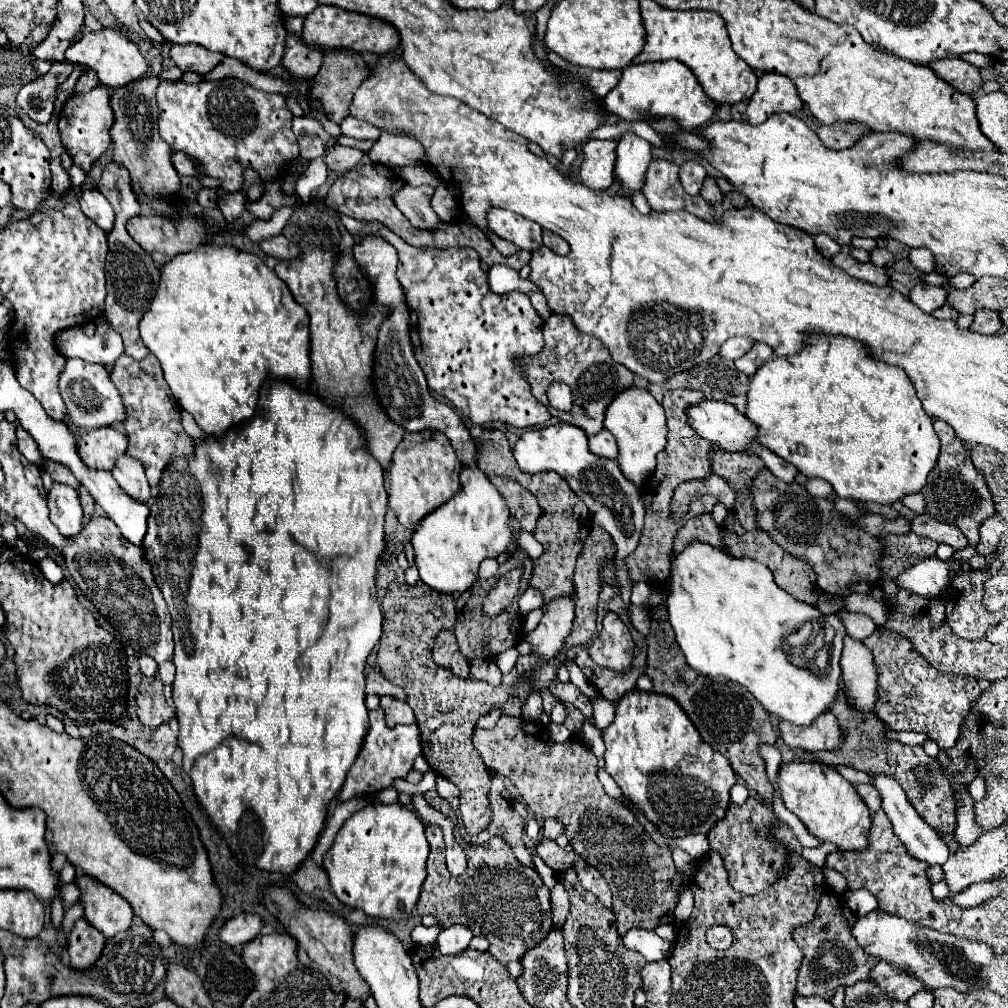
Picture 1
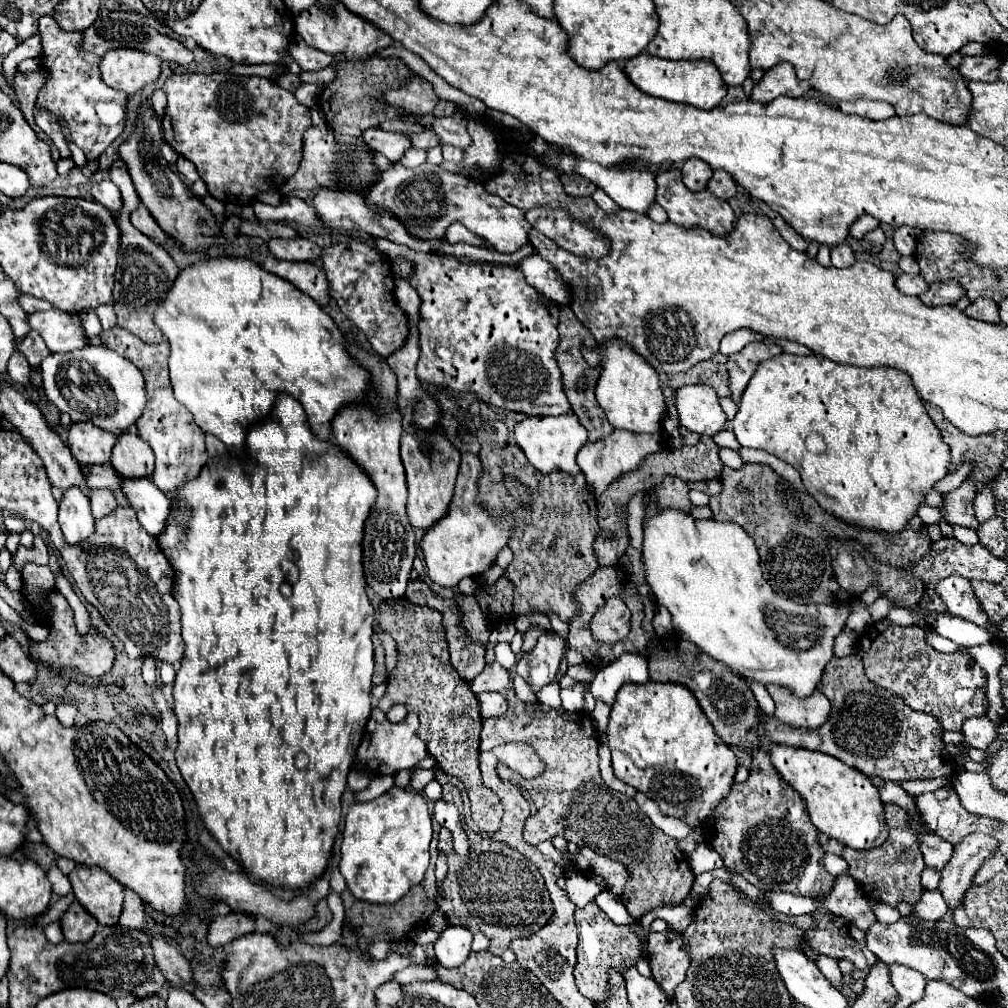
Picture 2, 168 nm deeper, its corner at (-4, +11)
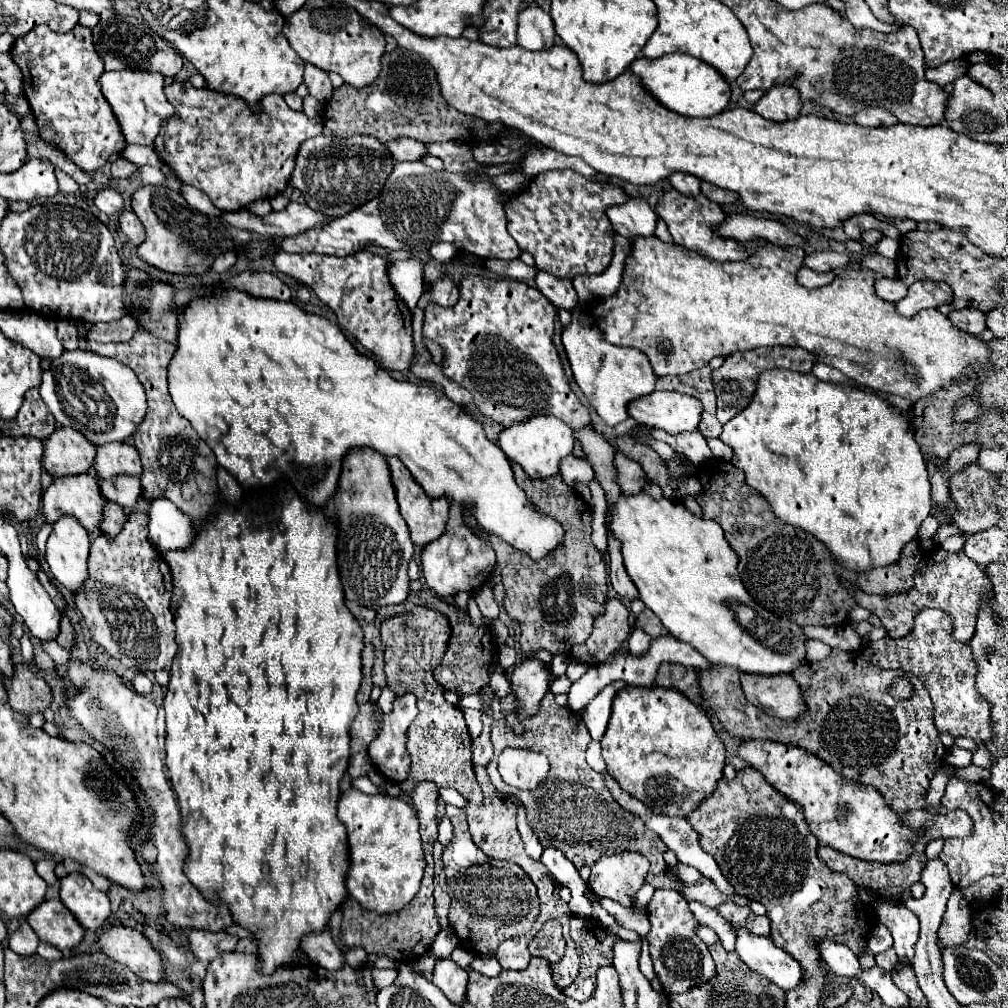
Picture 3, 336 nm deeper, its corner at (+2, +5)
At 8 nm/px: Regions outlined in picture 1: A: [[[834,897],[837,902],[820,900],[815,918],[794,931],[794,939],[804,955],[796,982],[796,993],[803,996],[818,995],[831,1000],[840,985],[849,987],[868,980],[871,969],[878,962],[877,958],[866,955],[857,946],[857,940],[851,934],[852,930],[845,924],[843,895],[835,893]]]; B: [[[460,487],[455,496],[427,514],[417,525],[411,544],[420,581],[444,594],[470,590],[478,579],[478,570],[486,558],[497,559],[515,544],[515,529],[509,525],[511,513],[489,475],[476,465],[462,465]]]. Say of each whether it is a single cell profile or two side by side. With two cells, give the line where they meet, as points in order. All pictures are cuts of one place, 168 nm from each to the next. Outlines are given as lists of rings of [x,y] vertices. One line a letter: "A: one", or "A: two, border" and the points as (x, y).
A: one
B: one

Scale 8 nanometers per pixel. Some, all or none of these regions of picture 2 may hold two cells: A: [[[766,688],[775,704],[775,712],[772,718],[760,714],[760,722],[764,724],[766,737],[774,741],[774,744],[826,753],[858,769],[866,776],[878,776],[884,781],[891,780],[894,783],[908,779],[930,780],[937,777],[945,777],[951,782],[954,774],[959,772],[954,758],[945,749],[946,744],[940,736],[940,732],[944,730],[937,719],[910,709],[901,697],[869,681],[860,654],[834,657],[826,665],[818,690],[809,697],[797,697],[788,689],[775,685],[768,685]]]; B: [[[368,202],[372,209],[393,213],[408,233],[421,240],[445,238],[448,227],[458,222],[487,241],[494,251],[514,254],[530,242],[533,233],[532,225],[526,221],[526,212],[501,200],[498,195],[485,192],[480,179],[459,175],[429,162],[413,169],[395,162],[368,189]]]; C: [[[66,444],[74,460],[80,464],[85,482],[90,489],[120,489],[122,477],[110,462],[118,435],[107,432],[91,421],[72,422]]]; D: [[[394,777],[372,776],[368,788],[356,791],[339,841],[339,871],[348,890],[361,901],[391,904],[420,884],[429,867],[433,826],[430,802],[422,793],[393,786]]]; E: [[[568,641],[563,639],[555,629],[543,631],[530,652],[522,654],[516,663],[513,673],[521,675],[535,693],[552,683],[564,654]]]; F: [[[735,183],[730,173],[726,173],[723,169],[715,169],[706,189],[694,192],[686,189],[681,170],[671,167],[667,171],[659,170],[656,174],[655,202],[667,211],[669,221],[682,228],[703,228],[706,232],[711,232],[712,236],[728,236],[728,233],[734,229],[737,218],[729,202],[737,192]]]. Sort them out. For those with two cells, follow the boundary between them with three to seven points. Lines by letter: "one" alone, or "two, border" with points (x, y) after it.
A: two, border (818, 689), (830, 704), (829, 716), (819, 727), (797, 727), (782, 722), (774, 715)
B: one
C: two, border (109, 462), (95, 463), (87, 466), (85, 464), (80, 465)
D: two, border (394, 786), (379, 796), (366, 801), (354, 802)
E: one
F: two, border (706, 189), (715, 196), (728, 201)

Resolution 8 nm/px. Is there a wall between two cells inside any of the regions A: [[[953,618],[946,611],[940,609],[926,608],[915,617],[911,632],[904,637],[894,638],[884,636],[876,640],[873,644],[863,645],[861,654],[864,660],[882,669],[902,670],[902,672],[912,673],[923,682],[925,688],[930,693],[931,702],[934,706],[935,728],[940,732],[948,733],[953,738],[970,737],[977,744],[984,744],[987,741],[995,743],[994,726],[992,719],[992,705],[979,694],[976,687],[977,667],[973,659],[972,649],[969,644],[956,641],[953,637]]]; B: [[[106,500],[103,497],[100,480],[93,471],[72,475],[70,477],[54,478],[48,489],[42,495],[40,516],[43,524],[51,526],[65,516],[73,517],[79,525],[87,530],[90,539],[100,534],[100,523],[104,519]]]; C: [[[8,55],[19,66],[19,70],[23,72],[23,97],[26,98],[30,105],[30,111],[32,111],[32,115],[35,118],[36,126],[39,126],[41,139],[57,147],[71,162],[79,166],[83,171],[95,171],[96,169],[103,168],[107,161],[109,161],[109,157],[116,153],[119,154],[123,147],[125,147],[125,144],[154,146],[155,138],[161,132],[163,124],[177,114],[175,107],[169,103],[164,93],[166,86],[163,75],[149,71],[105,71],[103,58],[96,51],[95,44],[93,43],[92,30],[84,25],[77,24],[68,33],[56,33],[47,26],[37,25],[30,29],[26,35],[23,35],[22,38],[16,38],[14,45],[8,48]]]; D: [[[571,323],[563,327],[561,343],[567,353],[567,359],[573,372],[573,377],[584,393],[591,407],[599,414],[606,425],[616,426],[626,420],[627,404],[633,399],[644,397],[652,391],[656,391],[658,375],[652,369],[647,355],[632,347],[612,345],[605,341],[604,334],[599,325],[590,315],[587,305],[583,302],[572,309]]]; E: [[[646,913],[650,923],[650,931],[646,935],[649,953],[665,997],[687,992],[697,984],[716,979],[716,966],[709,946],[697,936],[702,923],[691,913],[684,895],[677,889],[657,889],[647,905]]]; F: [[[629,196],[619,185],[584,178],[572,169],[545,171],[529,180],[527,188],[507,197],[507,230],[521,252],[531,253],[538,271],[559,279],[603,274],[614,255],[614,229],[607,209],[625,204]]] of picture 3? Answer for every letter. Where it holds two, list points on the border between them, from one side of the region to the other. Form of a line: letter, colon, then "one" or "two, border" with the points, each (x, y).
A: one
B: one
C: two, border (105, 71), (98, 78), (99, 86), (126, 143)
D: one
E: one
F: one

